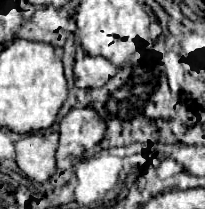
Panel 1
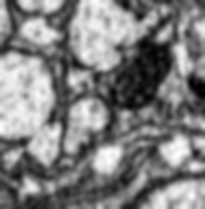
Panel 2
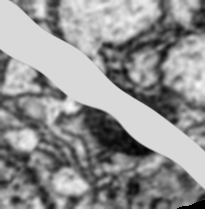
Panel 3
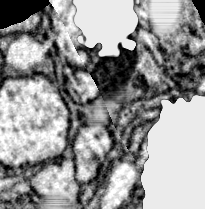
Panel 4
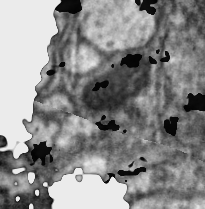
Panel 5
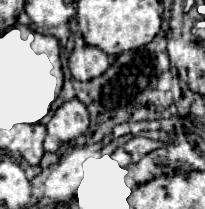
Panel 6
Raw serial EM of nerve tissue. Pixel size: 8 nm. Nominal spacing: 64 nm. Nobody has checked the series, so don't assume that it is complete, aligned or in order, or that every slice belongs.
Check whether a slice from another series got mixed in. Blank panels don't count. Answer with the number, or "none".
none

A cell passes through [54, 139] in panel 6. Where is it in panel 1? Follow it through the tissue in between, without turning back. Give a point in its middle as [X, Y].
[83, 128]

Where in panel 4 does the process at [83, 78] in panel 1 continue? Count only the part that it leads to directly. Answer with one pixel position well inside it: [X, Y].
[85, 86]

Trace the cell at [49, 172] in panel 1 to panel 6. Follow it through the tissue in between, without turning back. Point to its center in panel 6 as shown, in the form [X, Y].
[22, 136]

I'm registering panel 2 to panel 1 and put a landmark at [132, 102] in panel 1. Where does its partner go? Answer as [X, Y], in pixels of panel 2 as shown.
[141, 90]

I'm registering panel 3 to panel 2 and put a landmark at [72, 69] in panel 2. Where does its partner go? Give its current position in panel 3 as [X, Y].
[154, 51]

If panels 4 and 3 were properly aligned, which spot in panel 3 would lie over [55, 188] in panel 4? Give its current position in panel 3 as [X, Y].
[16, 70]

